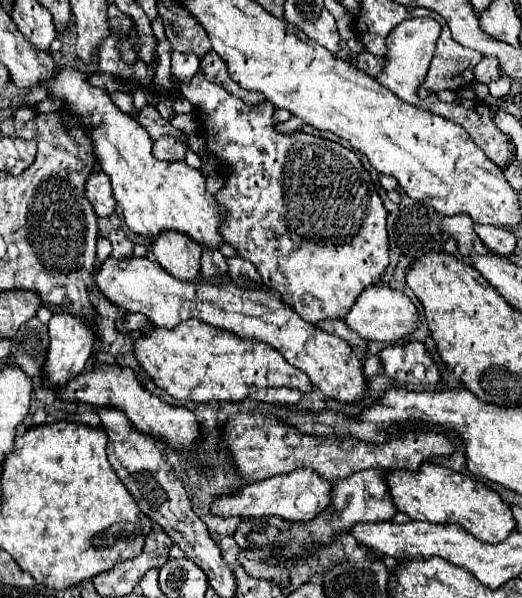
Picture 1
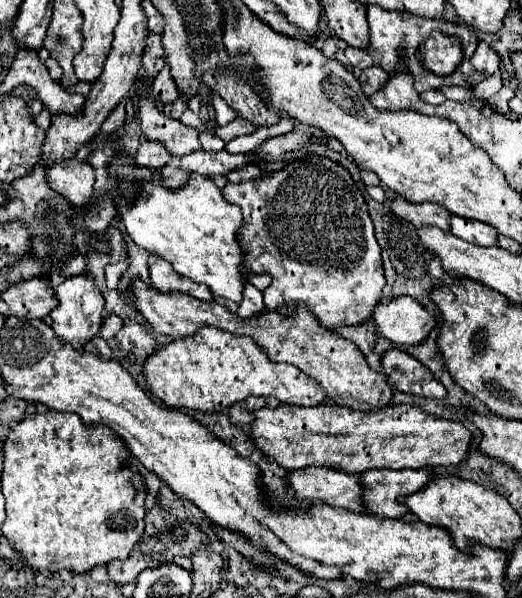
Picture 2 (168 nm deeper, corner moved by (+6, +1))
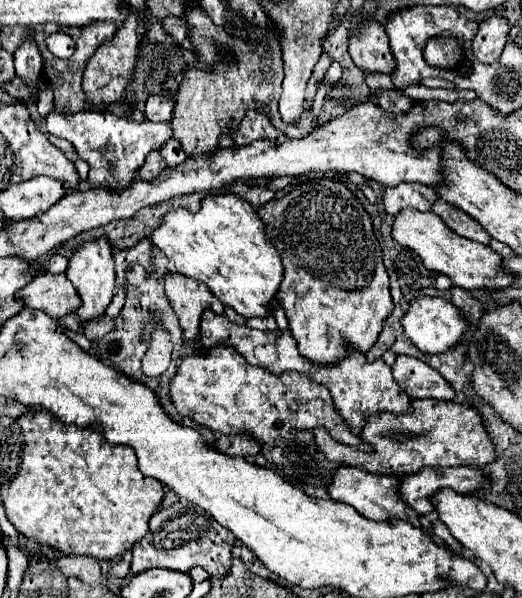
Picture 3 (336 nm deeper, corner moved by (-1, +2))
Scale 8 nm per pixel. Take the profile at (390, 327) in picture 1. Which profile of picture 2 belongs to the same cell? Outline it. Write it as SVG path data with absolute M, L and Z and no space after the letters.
M394 297L388 303L380 301L374 307L372 321L376 333L394 345L416 345L434 327L434 315L412 297Z

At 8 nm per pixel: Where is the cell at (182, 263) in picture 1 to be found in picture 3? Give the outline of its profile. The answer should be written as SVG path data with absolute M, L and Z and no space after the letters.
M167 274L165 276L165 294L173 312L179 318L179 326L183 330L183 338L189 342L193 350L207 352L199 344L199 322L201 314L211 308L215 314L223 314L223 304L203 288L203 284L181 276L181 274Z

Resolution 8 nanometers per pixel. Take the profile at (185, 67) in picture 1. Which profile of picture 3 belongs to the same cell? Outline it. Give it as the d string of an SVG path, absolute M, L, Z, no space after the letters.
M151 96L143 108L143 114L151 122L169 122L173 118L173 102L161 96Z

